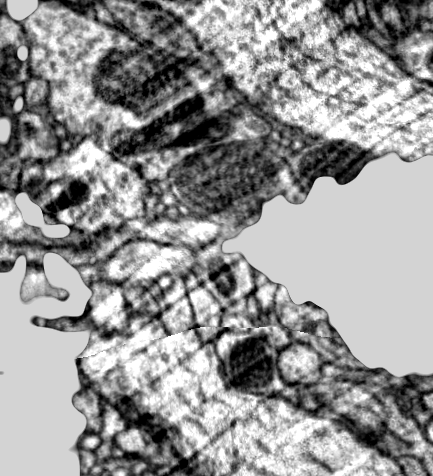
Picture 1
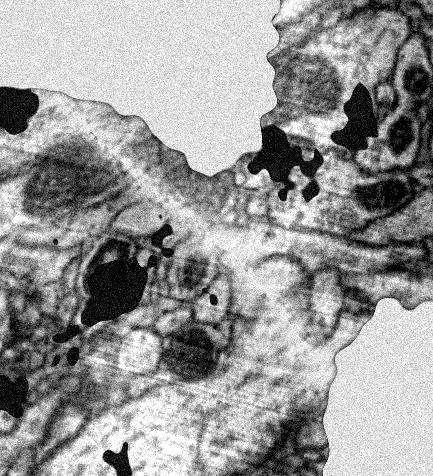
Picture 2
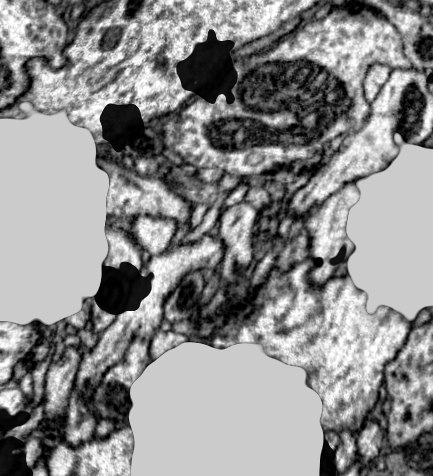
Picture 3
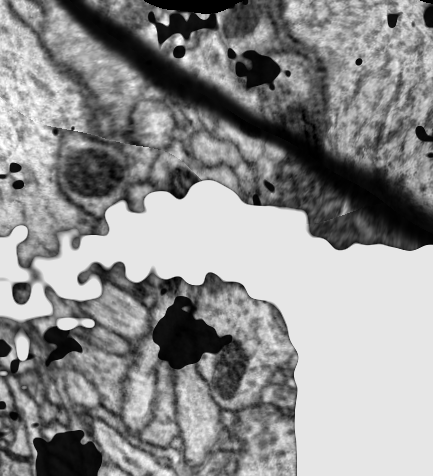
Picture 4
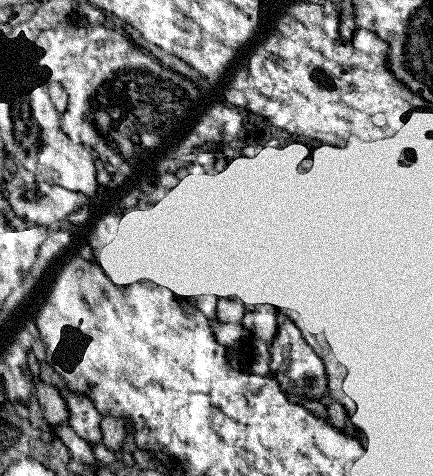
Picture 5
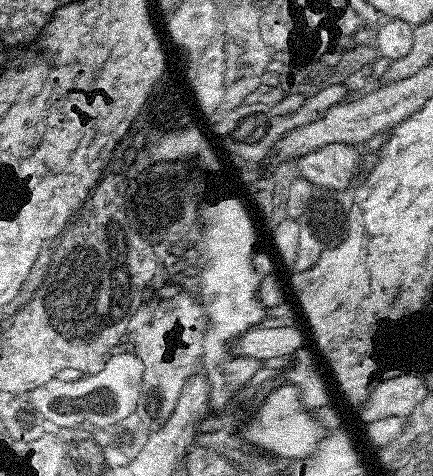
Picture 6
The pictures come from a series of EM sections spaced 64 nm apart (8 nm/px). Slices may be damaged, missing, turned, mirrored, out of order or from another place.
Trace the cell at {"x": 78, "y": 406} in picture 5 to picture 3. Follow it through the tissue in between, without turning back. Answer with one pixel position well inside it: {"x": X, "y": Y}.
{"x": 347, "y": 452}

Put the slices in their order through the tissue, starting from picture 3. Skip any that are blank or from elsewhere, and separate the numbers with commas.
3, 5, 6, 2, 1, 4

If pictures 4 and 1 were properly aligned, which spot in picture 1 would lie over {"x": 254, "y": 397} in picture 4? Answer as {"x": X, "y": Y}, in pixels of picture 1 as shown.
{"x": 38, "y": 162}

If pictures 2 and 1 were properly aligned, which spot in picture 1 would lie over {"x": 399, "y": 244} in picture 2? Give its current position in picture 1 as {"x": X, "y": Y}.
{"x": 29, "y": 241}

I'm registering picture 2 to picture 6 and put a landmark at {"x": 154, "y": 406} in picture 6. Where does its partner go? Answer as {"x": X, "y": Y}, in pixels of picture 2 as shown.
{"x": 395, "y": 193}

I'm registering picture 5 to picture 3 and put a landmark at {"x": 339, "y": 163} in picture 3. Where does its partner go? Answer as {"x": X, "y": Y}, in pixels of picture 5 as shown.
{"x": 94, "y": 180}

